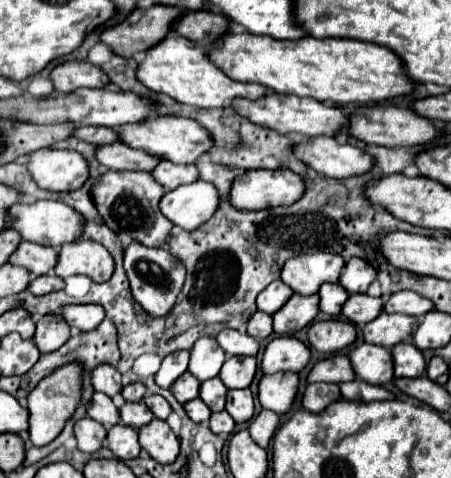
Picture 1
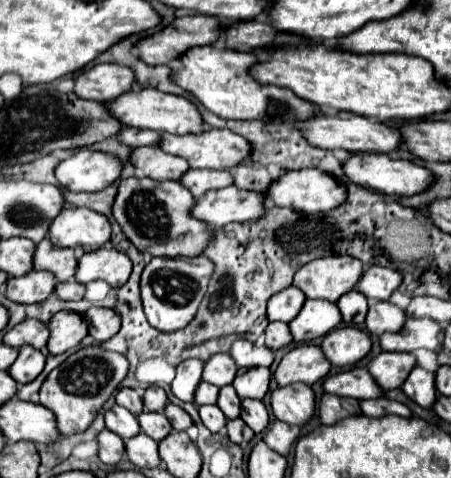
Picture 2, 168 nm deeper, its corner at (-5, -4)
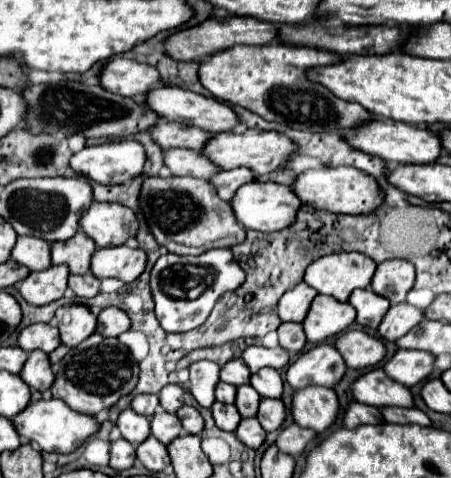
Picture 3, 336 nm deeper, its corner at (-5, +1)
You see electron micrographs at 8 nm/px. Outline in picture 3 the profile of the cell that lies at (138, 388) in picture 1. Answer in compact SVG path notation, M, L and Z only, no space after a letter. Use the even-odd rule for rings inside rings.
M167 385L159 395L161 407L167 413L177 413L177 409L183 407L183 395L185 395L185 389L181 385Z

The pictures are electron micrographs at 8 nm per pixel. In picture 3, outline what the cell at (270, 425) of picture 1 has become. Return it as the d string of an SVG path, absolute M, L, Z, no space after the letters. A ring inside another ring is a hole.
M297 423L285 427L277 439L277 447L283 451L283 453L289 453L289 455L301 455L307 447L309 441L313 441L317 437L315 431L311 429L305 429L305 427L299 427Z

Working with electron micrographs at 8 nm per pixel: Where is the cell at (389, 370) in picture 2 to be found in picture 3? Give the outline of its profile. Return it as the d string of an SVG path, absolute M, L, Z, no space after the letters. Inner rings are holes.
M399 349L385 365L385 373L405 387L413 387L431 377L435 355L415 349Z

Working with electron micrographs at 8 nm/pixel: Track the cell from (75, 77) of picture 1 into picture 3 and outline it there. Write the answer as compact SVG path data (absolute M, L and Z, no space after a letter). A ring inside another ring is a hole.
M115 57L101 71L101 87L125 97L141 99L157 85L161 85L159 71L147 63Z

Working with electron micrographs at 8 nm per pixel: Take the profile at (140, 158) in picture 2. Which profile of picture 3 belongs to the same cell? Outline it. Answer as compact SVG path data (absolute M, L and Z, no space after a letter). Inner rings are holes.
M169 149L165 151L165 165L173 171L173 175L187 175L209 181L215 173L219 173L219 165L207 161L203 153L191 149Z

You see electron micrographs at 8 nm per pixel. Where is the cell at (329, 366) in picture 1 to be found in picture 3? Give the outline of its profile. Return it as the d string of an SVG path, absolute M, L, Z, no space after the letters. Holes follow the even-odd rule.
M373 369L353 383L353 395L359 403L383 407L415 407L413 395L405 385L391 381L383 369Z

